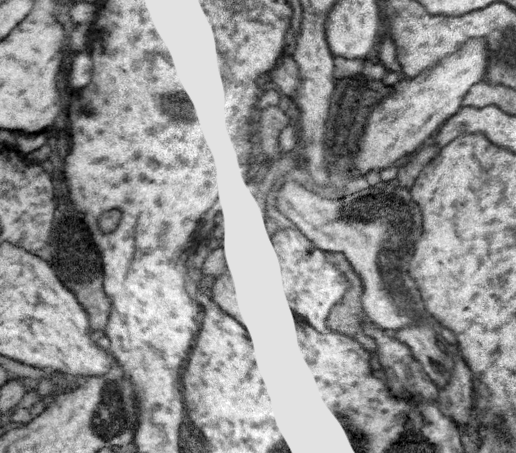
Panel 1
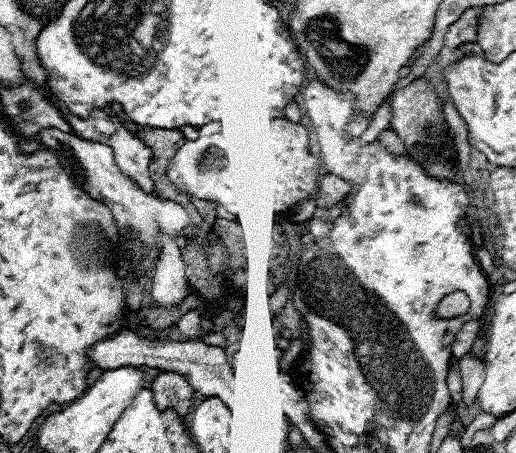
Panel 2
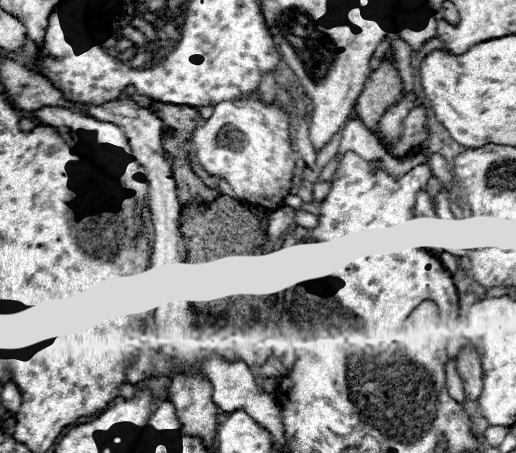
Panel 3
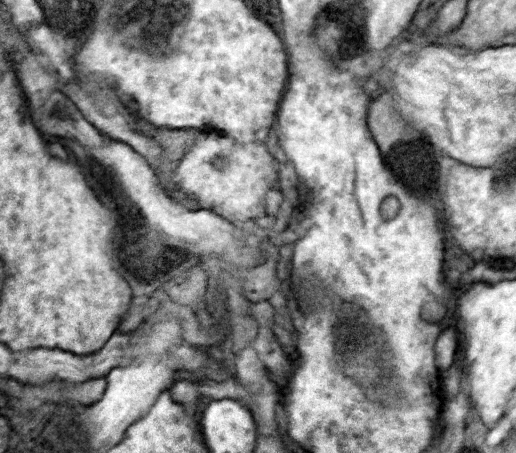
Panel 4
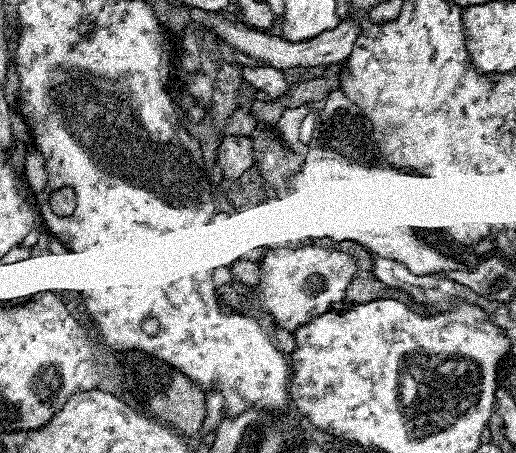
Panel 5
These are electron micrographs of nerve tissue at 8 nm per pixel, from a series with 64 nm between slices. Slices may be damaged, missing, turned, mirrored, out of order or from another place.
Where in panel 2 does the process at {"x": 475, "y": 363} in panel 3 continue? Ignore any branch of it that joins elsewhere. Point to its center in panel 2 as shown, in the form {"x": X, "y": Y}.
{"x": 473, "y": 374}

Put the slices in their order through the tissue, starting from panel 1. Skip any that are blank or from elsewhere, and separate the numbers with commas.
1, 4, 5, 2, 3

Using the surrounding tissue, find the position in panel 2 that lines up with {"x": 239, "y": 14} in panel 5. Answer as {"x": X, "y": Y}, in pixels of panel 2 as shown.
{"x": 191, "y": 392}

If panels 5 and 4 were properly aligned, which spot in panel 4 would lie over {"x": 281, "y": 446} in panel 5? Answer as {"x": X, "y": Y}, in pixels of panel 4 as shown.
{"x": 316, "y": 34}

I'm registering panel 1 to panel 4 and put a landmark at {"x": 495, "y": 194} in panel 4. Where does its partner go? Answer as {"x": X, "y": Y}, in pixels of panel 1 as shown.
{"x": 1, "y": 212}

